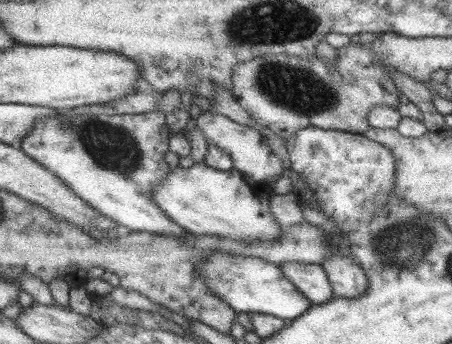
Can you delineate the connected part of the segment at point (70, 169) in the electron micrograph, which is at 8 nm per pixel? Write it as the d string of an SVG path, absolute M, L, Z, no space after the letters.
M152 111L138 114L76 114L70 120L62 120L62 112L50 118L48 122L40 122L36 130L32 130L22 141L26 153L36 158L36 161L57 173L68 182L76 193L80 194L89 205L100 211L105 217L110 217L123 227L123 230L144 231L157 235L171 237L189 237L194 235L183 226L177 225L157 205L155 195L160 182L172 172L166 155L171 151L171 138L174 132L168 125L166 112Z

